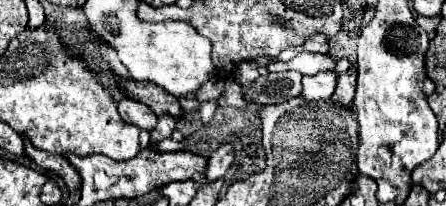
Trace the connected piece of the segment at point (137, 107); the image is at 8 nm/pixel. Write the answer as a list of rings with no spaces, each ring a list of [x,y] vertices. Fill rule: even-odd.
[[[123,98],[119,102],[119,114],[127,122],[131,122],[143,130],[149,130],[149,132],[155,128],[155,122],[157,122],[157,116],[153,110],[149,110],[149,106],[145,106],[143,102],[131,100],[131,98]]]

